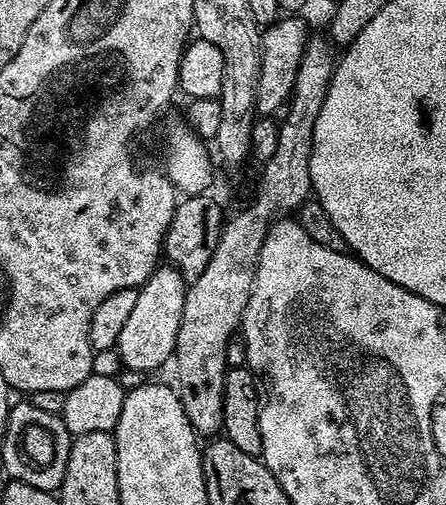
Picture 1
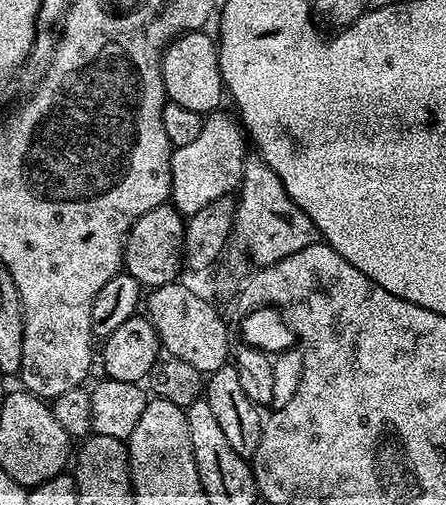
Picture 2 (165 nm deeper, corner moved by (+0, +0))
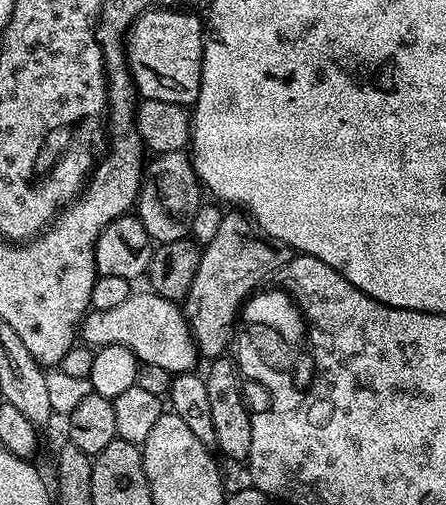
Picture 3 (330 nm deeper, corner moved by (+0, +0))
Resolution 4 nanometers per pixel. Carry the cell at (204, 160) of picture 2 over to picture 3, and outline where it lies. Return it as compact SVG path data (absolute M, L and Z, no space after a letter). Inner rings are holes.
M187 151L153 155L147 165L136 203L136 215L155 243L169 244L185 239L192 228L193 218L202 205L202 185Z

